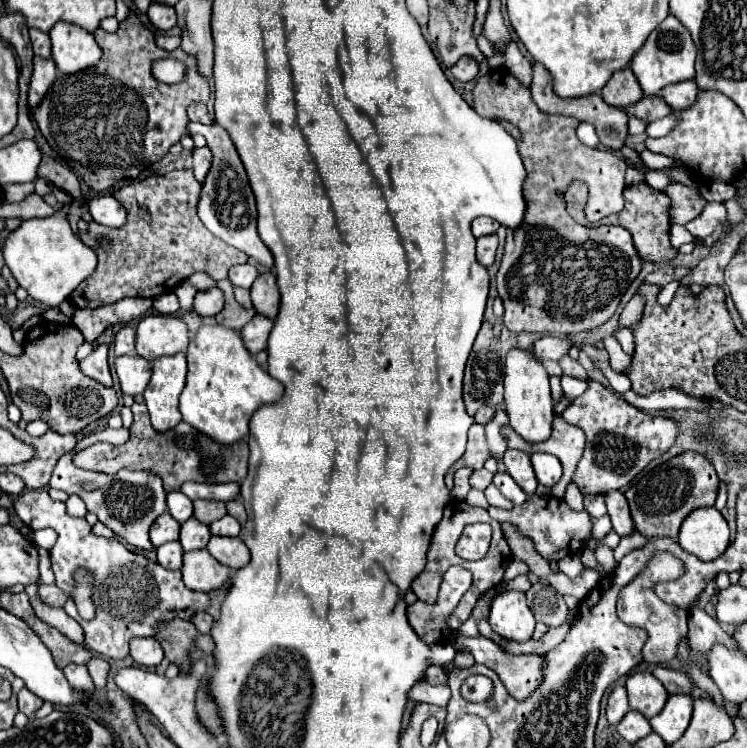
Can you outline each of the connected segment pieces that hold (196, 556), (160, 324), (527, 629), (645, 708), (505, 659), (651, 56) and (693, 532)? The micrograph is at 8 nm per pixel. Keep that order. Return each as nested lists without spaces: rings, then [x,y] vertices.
[[[196,549],[184,555],[182,577],[188,589],[208,593],[222,587],[228,581],[230,569],[218,563],[206,549]]]
[[[148,315],[136,327],[136,353],[146,361],[176,355],[188,347],[188,327],[172,315]]]
[[[504,591],[494,597],[490,609],[490,627],[508,641],[528,641],[532,637],[536,619],[526,603],[524,593]]]
[[[648,671],[632,673],[626,681],[626,689],[628,689],[630,707],[634,711],[646,715],[646,719],[654,717],[668,699],[664,685]]]
[[[454,633],[452,639],[450,639],[452,647],[454,649],[468,649],[476,663],[482,663],[490,669],[494,669],[500,677],[500,681],[504,683],[504,687],[508,689],[508,693],[516,699],[516,701],[524,701],[528,699],[528,695],[532,695],[532,691],[536,691],[536,687],[540,687],[540,679],[542,677],[542,665],[544,665],[544,657],[542,655],[510,655],[510,653],[504,653],[494,641],[478,635],[478,637],[464,637],[460,633]]]
[[[668,15],[648,37],[644,47],[636,53],[636,57],[630,63],[630,69],[634,71],[644,95],[658,95],[666,85],[694,79],[695,77],[696,47],[692,43],[692,37],[688,29],[674,17]]]
[[[716,507],[696,509],[680,527],[680,547],[700,561],[720,557],[730,543],[730,529]]]

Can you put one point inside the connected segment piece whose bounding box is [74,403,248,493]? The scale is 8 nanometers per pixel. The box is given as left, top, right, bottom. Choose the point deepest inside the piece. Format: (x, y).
(182, 454)

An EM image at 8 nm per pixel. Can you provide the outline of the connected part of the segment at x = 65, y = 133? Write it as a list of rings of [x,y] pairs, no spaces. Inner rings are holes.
[[[130,13],[126,21],[120,23],[116,33],[106,33],[102,29],[94,31],[96,43],[104,51],[98,65],[84,69],[74,75],[58,75],[46,97],[42,99],[40,107],[34,111],[34,119],[46,137],[48,145],[58,153],[64,165],[68,165],[74,173],[78,173],[84,183],[98,191],[112,191],[114,183],[128,177],[138,177],[140,171],[150,167],[152,163],[160,161],[174,143],[180,141],[182,135],[186,135],[186,109],[190,103],[206,103],[210,95],[208,81],[196,71],[196,61],[186,55],[182,49],[164,51],[154,43],[154,35],[150,29],[146,29],[140,19]],[[164,57],[178,57],[186,67],[188,75],[184,75],[184,83],[166,85],[156,83],[152,79],[152,63],[156,59]]]

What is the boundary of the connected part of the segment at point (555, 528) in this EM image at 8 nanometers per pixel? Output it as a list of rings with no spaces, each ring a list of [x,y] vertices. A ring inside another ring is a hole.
[[[534,495],[526,503],[516,505],[510,511],[490,506],[488,512],[496,521],[510,521],[516,527],[520,527],[520,531],[524,535],[532,537],[536,551],[548,561],[552,561],[552,559],[558,561],[560,557],[570,555],[570,553],[576,555],[592,535],[592,519],[590,519],[590,515],[586,515],[586,511],[570,509],[562,499],[553,496],[540,497],[540,495]]]

